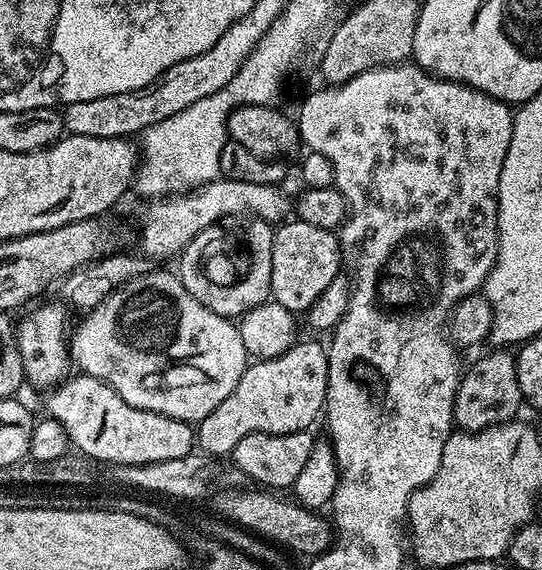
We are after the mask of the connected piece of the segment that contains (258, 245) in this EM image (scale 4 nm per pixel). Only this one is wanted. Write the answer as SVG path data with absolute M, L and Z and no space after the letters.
M254 217L219 219L215 226L197 233L178 252L179 280L201 305L213 313L238 317L259 303L268 302L271 293L271 253L273 251L272 224Z

